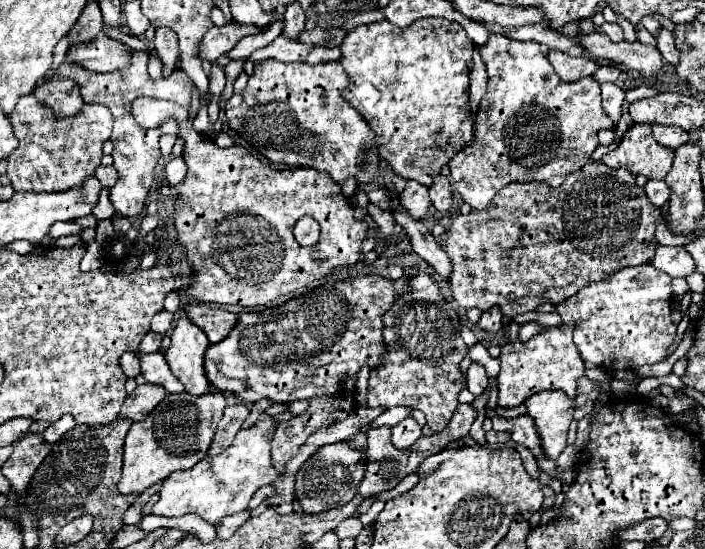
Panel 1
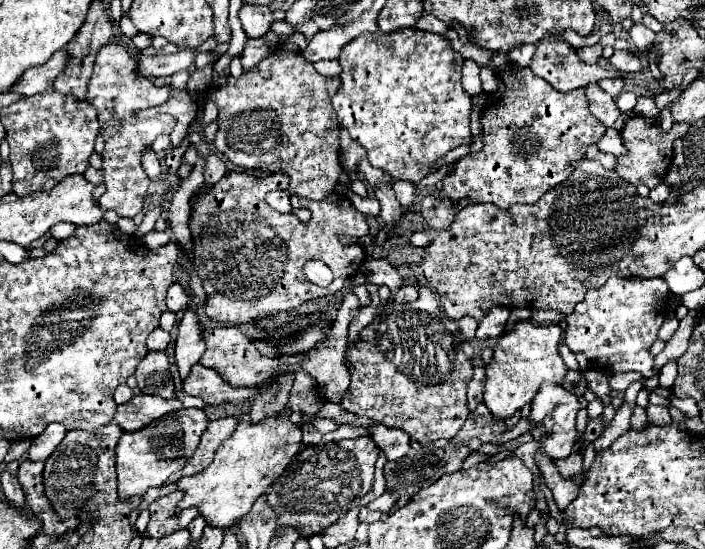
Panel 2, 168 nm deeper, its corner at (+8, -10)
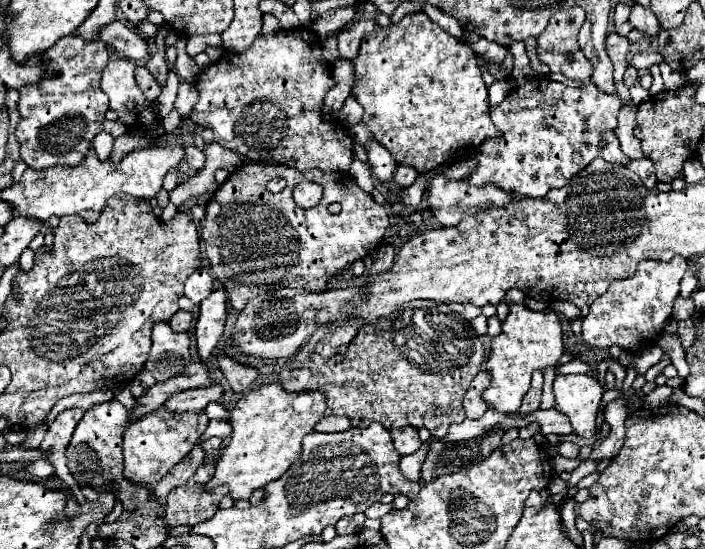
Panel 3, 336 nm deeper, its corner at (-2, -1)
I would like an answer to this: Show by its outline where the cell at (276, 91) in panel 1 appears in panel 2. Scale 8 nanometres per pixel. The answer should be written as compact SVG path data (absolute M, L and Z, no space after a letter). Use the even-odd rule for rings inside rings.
M275 50L263 58L253 70L243 72L239 78L229 78L221 88L211 88L211 96L219 108L219 132L215 146L235 166L241 168L263 168L267 172L289 174L291 194L305 196L309 200L323 200L333 192L333 186L341 174L339 166L339 122L329 116L331 96L339 90L339 76L323 76L313 64L305 64L301 54Z

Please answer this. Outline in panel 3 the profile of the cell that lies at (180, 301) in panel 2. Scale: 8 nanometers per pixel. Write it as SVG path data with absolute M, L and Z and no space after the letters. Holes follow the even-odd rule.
M195 271L185 283L185 295L195 303L201 303L211 291L213 291L213 277L207 271Z

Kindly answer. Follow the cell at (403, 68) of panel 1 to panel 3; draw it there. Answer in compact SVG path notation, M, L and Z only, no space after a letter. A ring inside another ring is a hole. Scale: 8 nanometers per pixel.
M421 11L405 15L397 25L379 27L367 35L353 65L357 83L351 93L365 109L363 123L397 163L409 165L421 175L463 155L471 155L485 139L499 135L489 119L487 87L477 65L477 55L465 41L451 37Z

